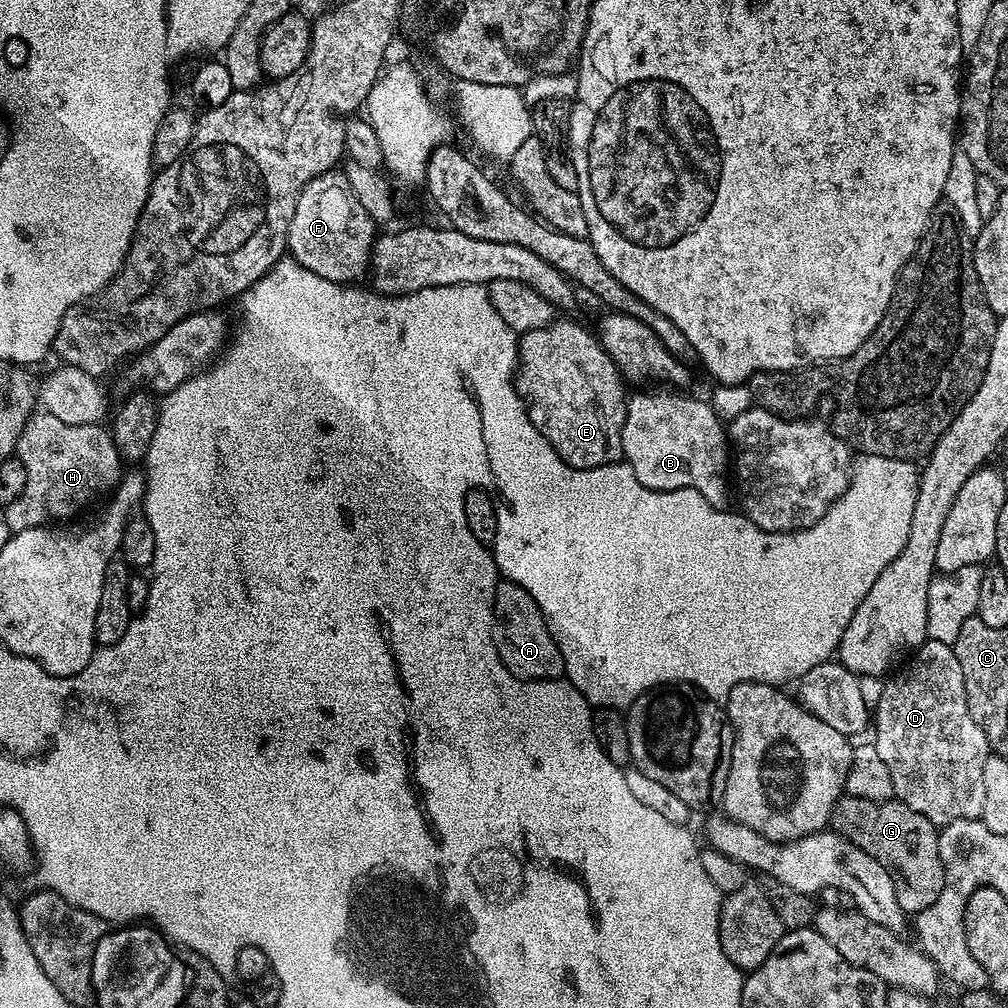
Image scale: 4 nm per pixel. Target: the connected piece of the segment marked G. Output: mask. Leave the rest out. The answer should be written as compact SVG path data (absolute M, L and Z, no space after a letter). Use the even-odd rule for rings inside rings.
M847 794L834 806L830 821L831 831L837 832L854 846L858 846L870 858L874 858L890 874L894 890L898 894L898 906L906 914L926 910L934 898L942 894L944 867L938 854L937 825L922 814L910 810L899 800L867 800Z

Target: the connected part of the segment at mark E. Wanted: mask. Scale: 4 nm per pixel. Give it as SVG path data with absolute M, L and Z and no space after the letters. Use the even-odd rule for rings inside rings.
M559 320L519 337L518 363L514 377L516 391L524 402L530 422L567 464L575 468L597 468L617 463L624 454L622 426L626 422L628 409L622 373L593 333L591 336L582 325L575 324L572 320Z

